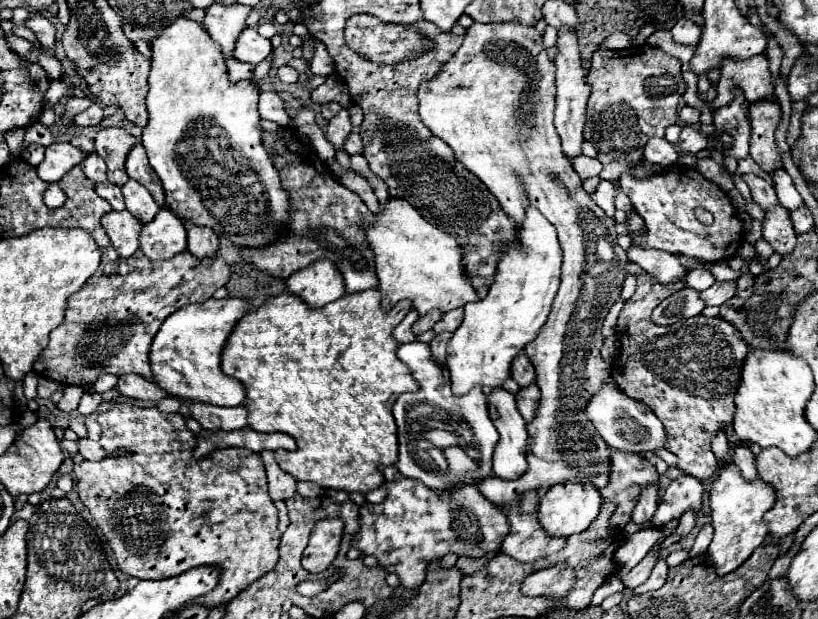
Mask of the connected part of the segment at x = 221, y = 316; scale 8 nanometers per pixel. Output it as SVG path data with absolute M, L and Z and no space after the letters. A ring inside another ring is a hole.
M209 299L203 303L187 305L175 311L167 323L159 329L151 343L151 371L157 387L177 399L189 399L197 403L209 403L219 407L237 407L245 399L245 389L233 377L221 371L223 343L231 335L239 317L249 311L245 299Z

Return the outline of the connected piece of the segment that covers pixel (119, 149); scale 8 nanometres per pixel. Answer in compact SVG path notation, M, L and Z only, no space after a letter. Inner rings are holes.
M109 127L109 129L101 129L97 133L95 151L107 163L107 181L117 183L119 187L127 183L129 177L125 173L125 159L135 143L137 143L137 139L131 137L125 129Z

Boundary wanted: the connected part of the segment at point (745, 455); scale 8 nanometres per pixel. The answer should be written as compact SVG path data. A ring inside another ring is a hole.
M735 443L735 445L733 445L733 453L731 453L731 457L733 457L733 463L739 467L741 475L743 475L747 481L751 481L751 479L757 477L755 457L753 457L753 453L751 453L751 449L749 449L747 445Z

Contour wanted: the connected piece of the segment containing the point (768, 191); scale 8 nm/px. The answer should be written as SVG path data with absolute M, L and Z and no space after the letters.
M749 173L743 175L743 181L749 185L751 189L751 197L755 203L759 203L765 211L777 203L777 195L775 195L775 187L771 183L767 183L765 179L757 177L757 175Z

